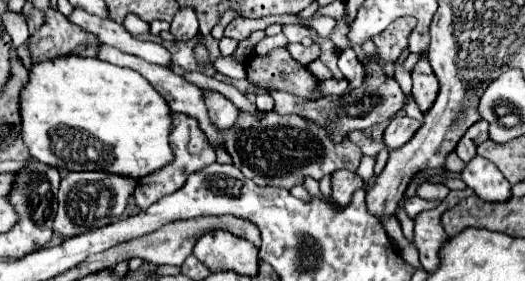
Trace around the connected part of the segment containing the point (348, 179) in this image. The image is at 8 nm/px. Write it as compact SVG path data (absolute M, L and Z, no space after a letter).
M338 169L330 177L332 177L332 193L330 195L338 205L346 205L352 199L352 193L356 189L364 187L362 179L356 173L346 171L346 169Z

